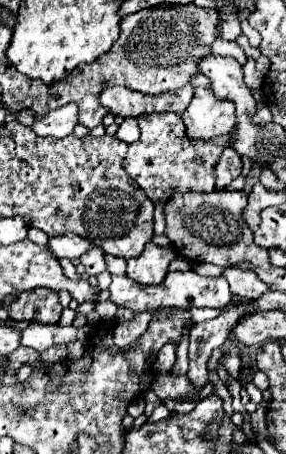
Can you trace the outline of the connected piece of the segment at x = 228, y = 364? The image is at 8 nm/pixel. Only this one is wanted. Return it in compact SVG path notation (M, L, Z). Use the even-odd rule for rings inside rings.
M224 353L222 367L228 371L228 375L230 375L230 377L238 379L238 377L240 377L240 367L242 367L242 361L240 361L240 359L234 359L234 355L232 355L232 353Z

